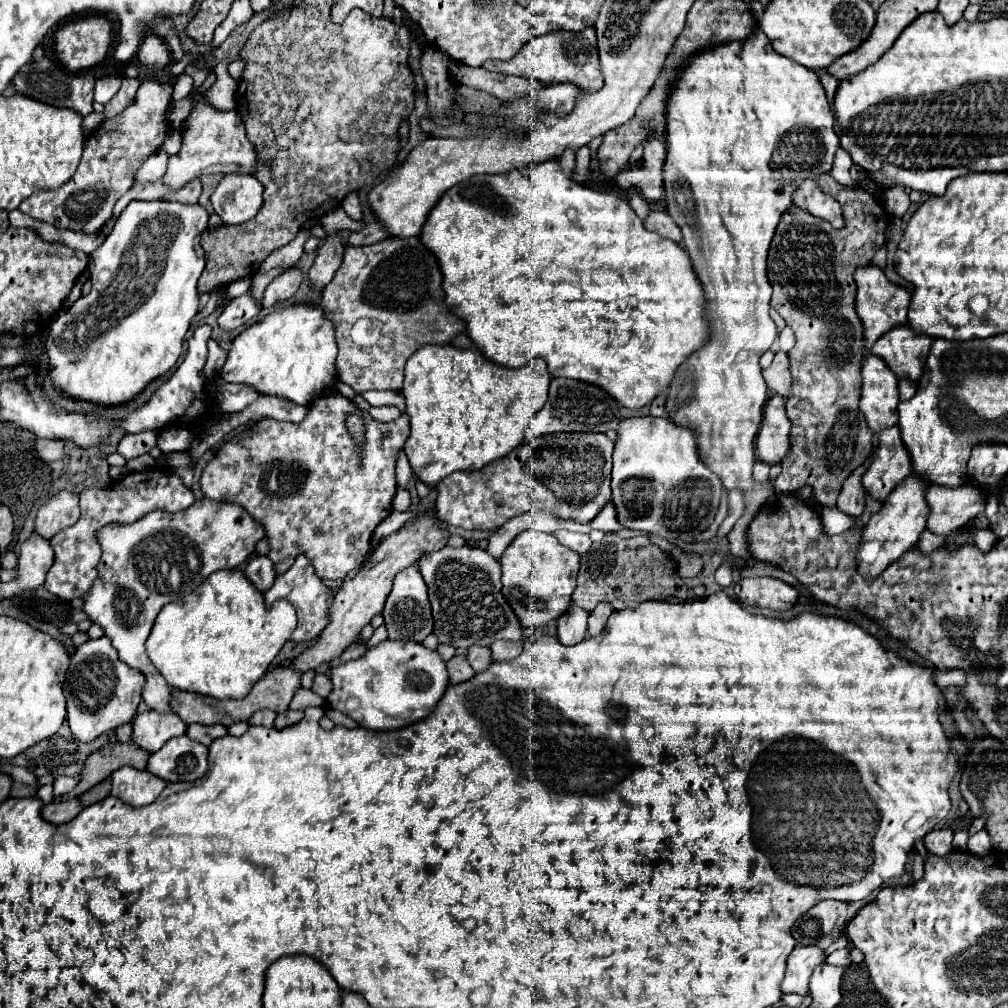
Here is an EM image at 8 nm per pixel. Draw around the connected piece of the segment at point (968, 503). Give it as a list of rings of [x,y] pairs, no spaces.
[[[930,484],[928,504],[932,504],[928,528],[934,534],[942,536],[948,536],[958,528],[964,528],[986,508],[980,488],[972,484],[964,484],[960,488],[940,488],[936,484]]]

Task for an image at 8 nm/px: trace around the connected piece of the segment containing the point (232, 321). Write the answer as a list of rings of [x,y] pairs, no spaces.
[[[248,290],[226,304],[224,312],[218,318],[218,324],[222,330],[236,330],[240,326],[246,326],[254,316],[258,316],[258,312],[260,306],[252,296],[252,290]]]

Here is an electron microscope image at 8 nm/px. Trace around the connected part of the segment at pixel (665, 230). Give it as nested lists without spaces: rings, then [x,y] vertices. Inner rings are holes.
[[[650,210],[650,214],[644,218],[644,226],[656,234],[660,234],[662,238],[670,238],[674,242],[682,240],[682,232],[680,228],[674,224],[674,220],[662,212],[662,210]]]

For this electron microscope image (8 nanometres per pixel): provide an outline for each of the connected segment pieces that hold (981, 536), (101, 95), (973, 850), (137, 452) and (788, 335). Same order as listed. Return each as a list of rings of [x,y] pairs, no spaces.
[[[972,528],[970,536],[974,538],[974,544],[976,544],[982,552],[988,552],[988,550],[994,546],[994,542],[998,540],[996,534],[994,534],[990,528],[986,528],[986,530],[980,530],[980,528],[974,530],[974,528]]]
[[[106,76],[106,78],[100,78],[94,86],[94,100],[100,102],[100,104],[106,104],[110,102],[118,90],[120,90],[120,84],[122,84],[122,78],[120,76]]]
[[[983,829],[978,833],[969,837],[967,842],[967,851],[976,856],[985,856],[992,850],[990,836],[988,832]]]
[[[142,432],[142,434],[126,434],[120,444],[118,444],[118,452],[126,458],[138,458],[142,454],[148,454],[152,448],[156,446],[156,434],[154,432]]]
[[[784,326],[784,330],[780,332],[778,340],[780,340],[780,350],[782,352],[790,352],[794,348],[794,344],[796,344],[796,336],[788,326]]]

